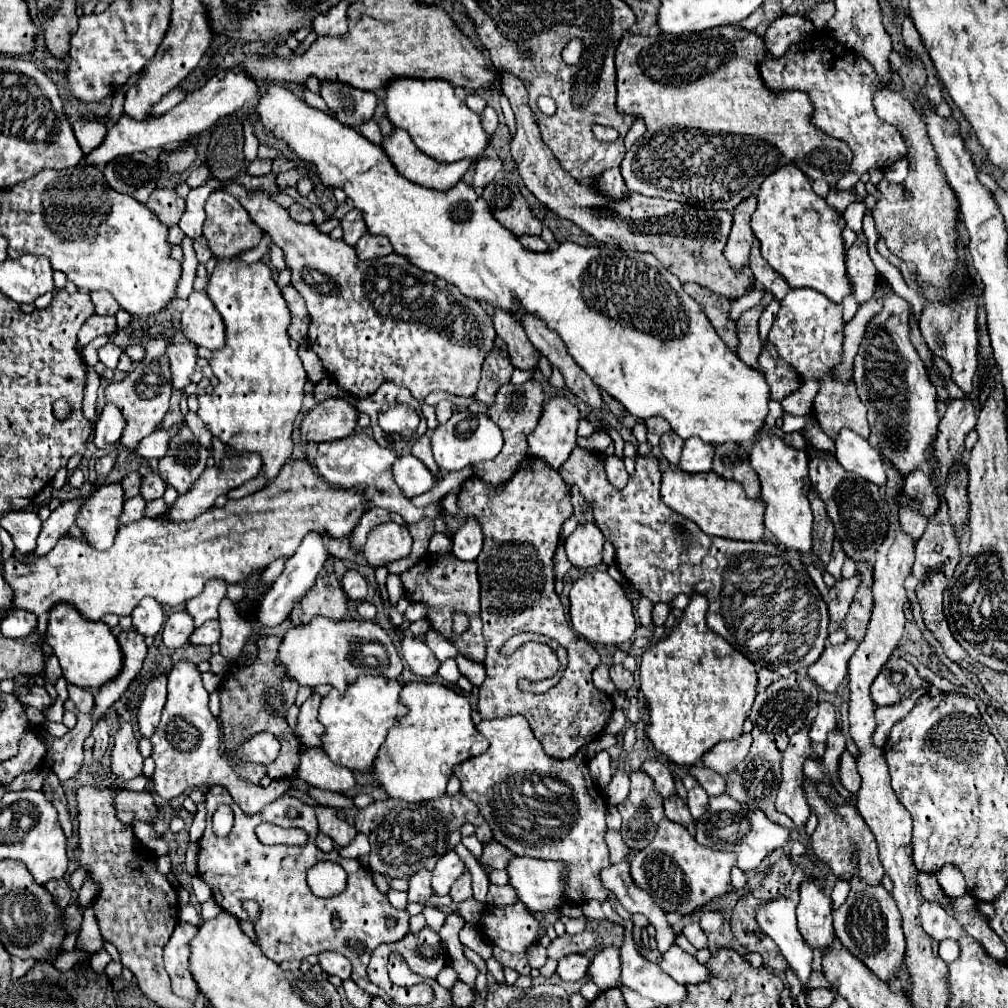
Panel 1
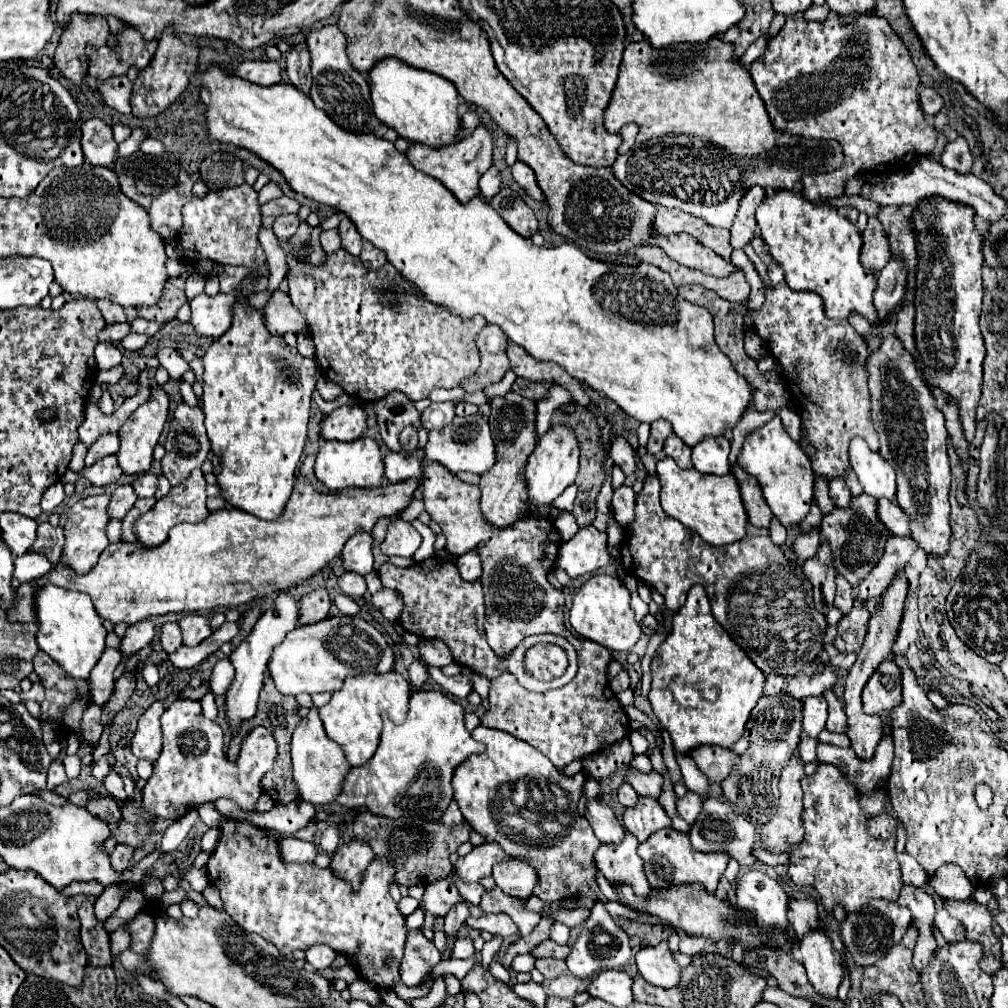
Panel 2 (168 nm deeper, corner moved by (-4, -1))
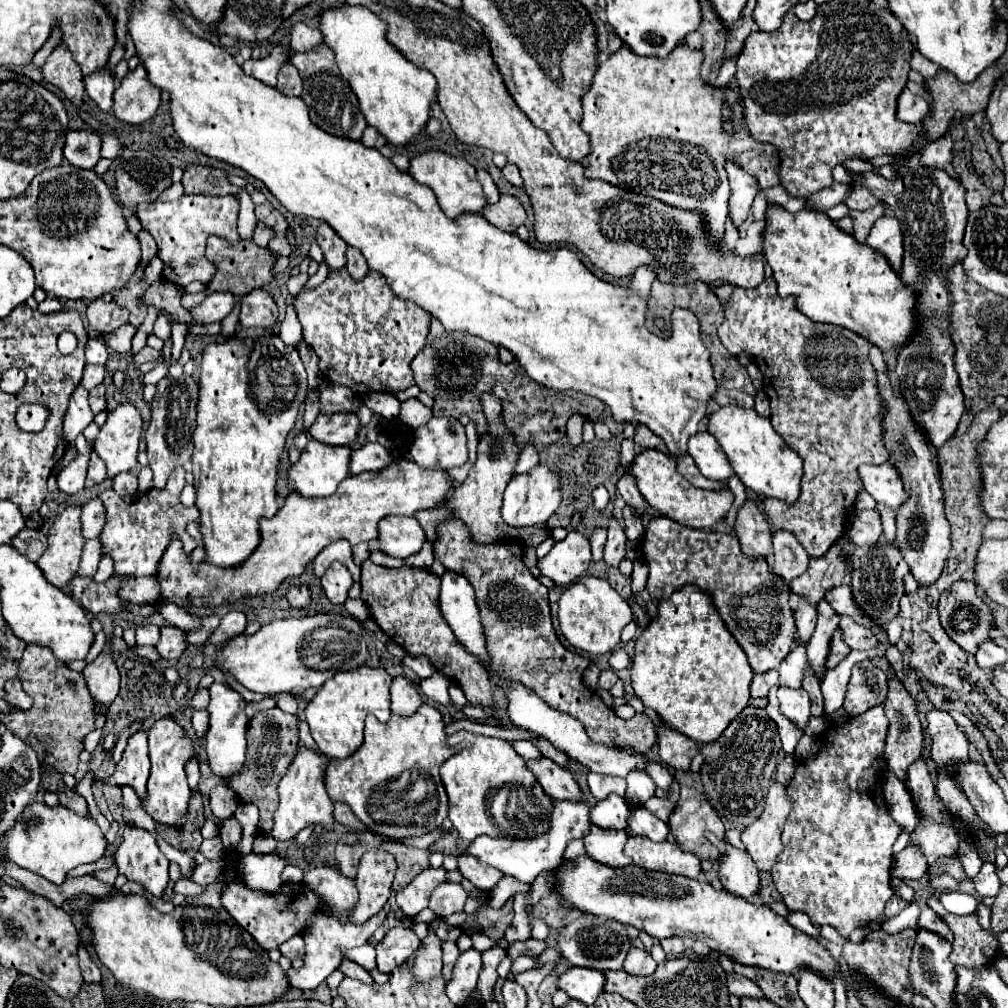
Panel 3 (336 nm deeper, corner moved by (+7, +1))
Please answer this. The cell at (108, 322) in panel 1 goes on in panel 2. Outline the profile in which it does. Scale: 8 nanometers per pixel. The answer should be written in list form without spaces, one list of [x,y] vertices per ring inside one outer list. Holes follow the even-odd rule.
[[[123,322],[123,324],[113,324],[113,326],[107,326],[103,332],[99,332],[99,340],[101,342],[121,342],[127,334],[131,332],[131,324],[129,322]]]

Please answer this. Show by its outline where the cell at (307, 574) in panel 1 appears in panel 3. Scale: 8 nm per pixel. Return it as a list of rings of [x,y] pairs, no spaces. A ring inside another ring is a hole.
[[[214,682],[210,686],[208,714],[210,714],[210,726],[208,726],[208,734],[206,734],[208,762],[210,762],[210,768],[214,774],[228,780],[232,774],[236,774],[242,768],[242,764],[246,760],[246,738],[244,738],[246,726],[248,726],[246,700],[228,684]]]

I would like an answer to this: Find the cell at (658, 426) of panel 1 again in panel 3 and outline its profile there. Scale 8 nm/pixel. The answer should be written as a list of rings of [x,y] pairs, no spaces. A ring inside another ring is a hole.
[[[636,426],[636,434],[634,434],[634,444],[640,448],[640,450],[646,450],[646,448],[658,448],[662,444],[662,440],[652,434],[652,430],[648,430],[646,426]]]

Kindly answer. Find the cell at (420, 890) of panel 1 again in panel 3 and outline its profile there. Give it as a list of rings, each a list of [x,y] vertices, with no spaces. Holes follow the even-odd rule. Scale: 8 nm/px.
[[[444,882],[432,892],[432,896],[430,896],[430,910],[444,918],[444,916],[462,912],[462,908],[466,904],[466,898],[468,898],[468,894],[464,892],[464,888],[460,884]]]

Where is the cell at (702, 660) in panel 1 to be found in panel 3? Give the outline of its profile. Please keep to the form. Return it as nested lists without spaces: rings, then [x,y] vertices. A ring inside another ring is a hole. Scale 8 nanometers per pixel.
[[[682,586],[672,598],[660,602],[656,620],[638,636],[636,654],[632,660],[632,688],[646,708],[658,712],[660,720],[684,736],[708,744],[720,738],[728,722],[736,718],[750,700],[752,668],[748,666],[744,650],[734,642],[724,622],[718,618],[710,596],[702,594],[698,586]]]

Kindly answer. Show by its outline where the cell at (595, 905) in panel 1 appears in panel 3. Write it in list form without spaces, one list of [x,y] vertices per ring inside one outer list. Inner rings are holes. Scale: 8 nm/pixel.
[[[574,966],[560,976],[558,986],[566,990],[570,998],[580,1000],[584,1004],[592,1004],[604,992],[604,972]]]

